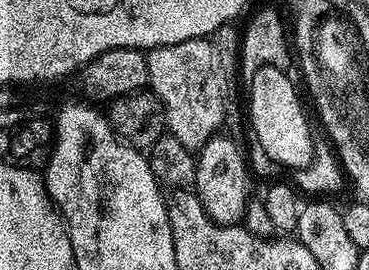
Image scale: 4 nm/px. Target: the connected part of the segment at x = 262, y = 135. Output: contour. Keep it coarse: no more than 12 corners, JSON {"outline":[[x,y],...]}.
{"outline":[[286,69],[249,79],[251,126],[279,166],[297,171],[315,138]]}

